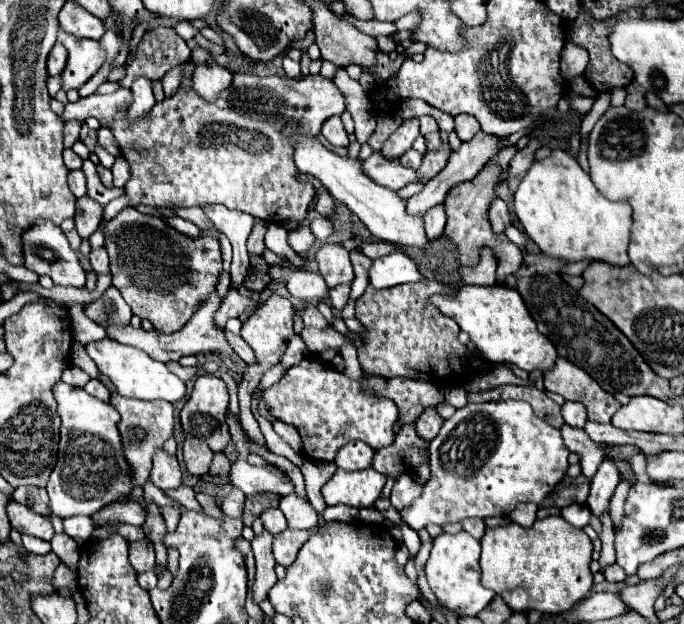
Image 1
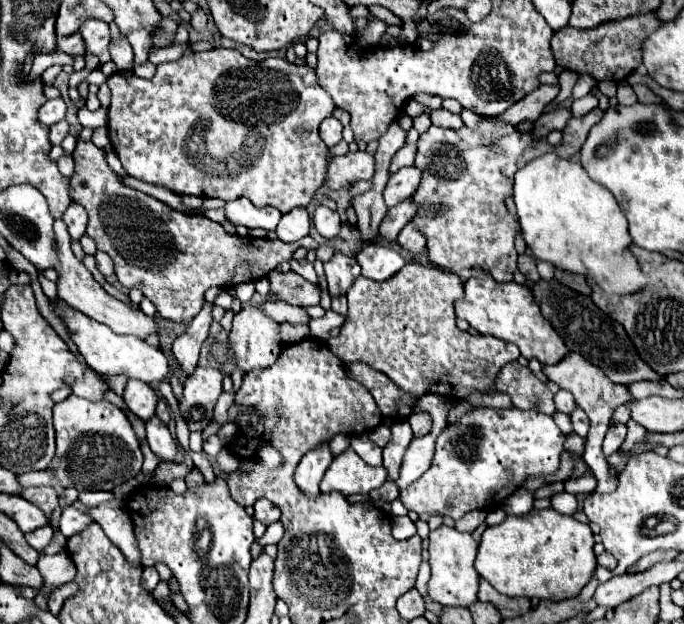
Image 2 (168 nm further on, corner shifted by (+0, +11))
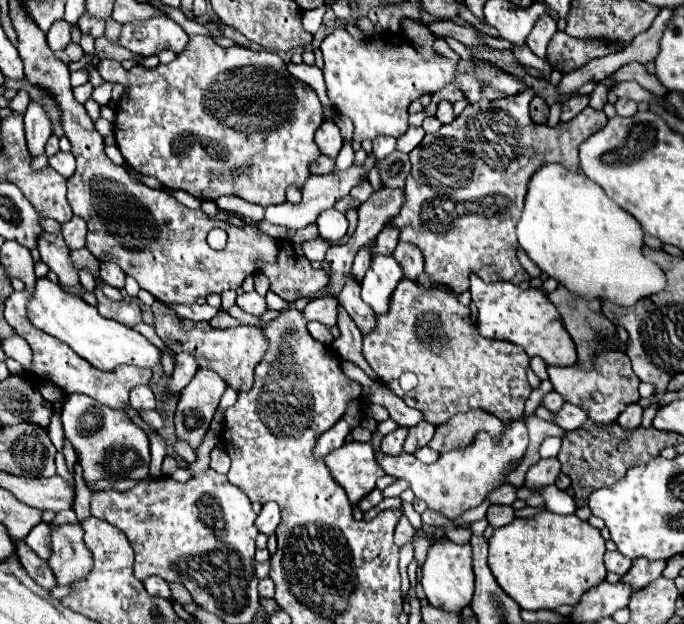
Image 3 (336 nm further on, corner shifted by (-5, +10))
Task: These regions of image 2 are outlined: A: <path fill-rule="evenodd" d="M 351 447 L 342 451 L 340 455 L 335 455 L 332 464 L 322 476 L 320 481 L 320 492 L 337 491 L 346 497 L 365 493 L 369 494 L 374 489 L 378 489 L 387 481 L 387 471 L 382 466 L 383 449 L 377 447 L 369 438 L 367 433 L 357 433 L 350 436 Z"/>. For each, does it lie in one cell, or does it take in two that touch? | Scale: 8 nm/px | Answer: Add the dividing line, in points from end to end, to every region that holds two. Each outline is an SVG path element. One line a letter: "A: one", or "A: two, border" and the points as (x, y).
A: two, border (351, 447), (369, 464), (381, 465)

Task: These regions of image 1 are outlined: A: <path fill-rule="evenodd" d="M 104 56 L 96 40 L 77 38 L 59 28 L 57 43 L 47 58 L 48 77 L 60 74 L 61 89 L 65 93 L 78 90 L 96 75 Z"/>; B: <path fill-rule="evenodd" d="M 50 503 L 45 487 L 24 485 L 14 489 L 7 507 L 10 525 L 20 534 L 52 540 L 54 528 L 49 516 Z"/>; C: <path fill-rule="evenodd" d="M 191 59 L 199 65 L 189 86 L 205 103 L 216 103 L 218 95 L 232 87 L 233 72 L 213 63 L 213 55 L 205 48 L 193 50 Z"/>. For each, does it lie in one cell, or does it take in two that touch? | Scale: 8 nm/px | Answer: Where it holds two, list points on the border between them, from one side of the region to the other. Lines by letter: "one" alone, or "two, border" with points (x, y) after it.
A: two, border (57, 43), (61, 43), (64, 46), (67, 54), (60, 74)
B: two, border (11, 499), (27, 505), (48, 517)
C: one

